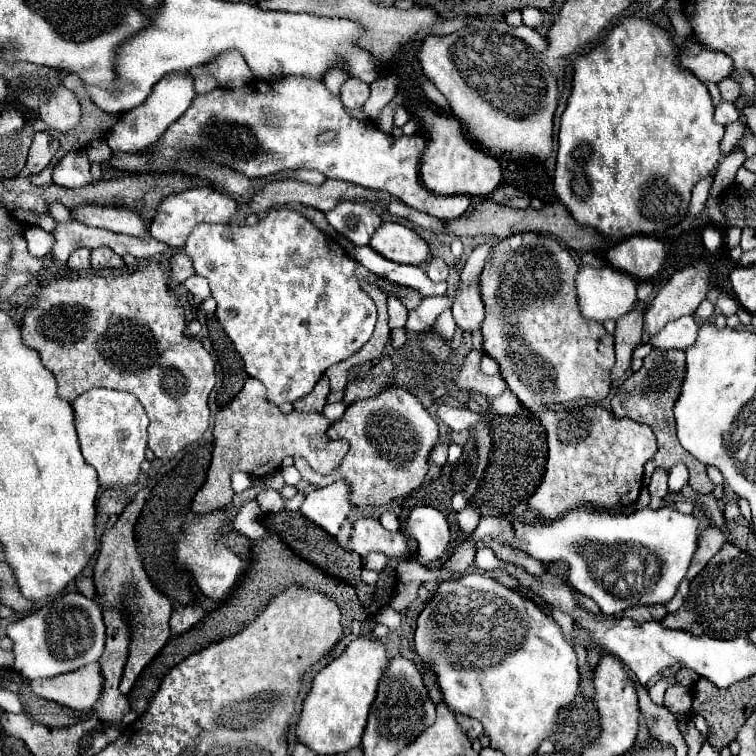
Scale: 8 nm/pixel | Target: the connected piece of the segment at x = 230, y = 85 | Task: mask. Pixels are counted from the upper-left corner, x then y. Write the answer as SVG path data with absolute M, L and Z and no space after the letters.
M239 53L221 55L215 63L209 63L205 67L197 67L197 69L207 69L209 73L213 73L219 87L223 87L223 89L237 89L237 87L243 87L249 81L253 81L253 73Z

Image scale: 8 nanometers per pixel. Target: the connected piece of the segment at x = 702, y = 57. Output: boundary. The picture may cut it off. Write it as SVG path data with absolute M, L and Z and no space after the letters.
M687 41L687 45L681 47L679 65L689 69L703 83L709 83L709 81L719 83L725 77L733 75L731 57L727 57L719 51L711 51L707 47L701 47L693 41Z

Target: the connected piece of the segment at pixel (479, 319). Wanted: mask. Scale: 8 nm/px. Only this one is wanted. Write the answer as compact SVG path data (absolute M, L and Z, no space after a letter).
M475 277L467 287L459 289L453 301L453 317L463 333L473 333L481 327L485 317L485 305L481 299L479 277Z

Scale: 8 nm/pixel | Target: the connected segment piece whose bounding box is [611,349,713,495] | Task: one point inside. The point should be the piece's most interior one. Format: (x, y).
(648, 396)

